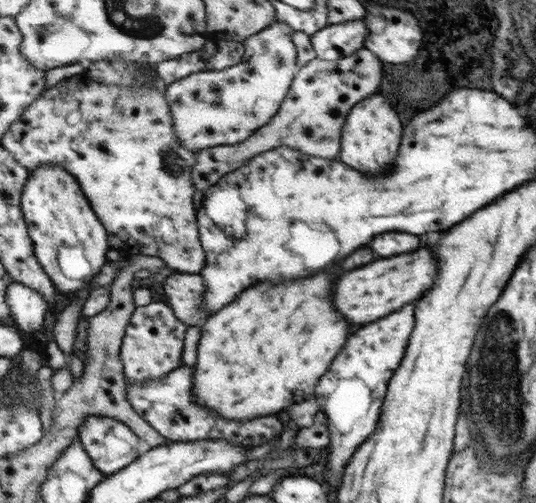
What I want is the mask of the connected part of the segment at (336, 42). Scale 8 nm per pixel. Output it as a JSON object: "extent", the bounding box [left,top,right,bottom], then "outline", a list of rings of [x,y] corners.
{"extent":[310,19,368,61],"outline":[[[359,19],[330,25],[310,35],[317,57],[325,61],[337,61],[363,48],[368,34],[368,27],[363,21],[364,19]]]}

